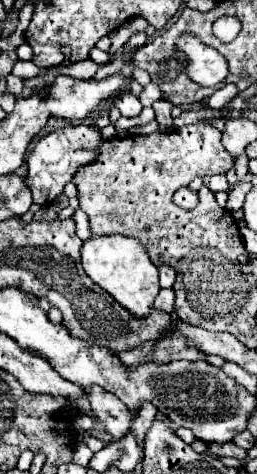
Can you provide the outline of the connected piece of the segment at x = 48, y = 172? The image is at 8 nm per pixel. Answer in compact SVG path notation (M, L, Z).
M84 124L58 128L54 132L46 134L44 138L40 138L26 158L26 164L28 164L26 184L32 190L34 202L42 204L42 206L52 204L56 200L56 196L62 194L64 186L74 178L78 168L88 166L98 158L102 142L104 142L104 138L102 138L100 130L94 126L84 126Z

